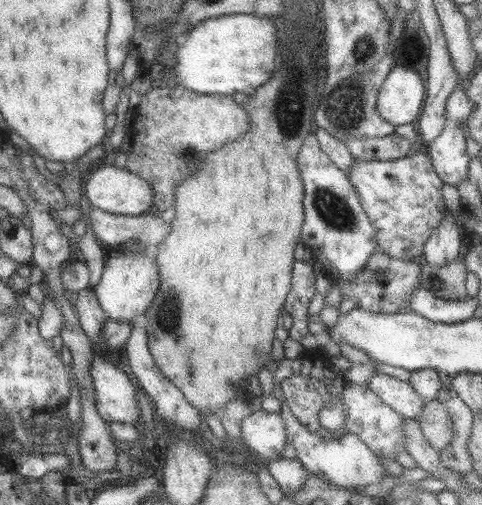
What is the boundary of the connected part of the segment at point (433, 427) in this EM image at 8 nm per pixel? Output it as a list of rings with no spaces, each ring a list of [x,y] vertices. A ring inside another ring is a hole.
[[[437,399],[424,402],[418,425],[425,440],[438,452],[453,438],[451,417],[443,403]]]

